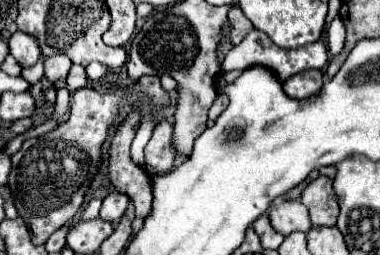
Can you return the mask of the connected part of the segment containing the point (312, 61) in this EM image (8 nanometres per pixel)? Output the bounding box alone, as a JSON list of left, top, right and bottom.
[222,30,328,82]

